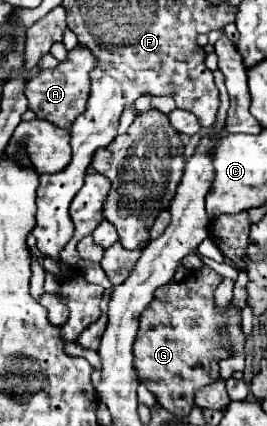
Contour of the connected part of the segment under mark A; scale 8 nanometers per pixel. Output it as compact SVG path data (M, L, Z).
M77 45L69 51L67 61L61 61L57 69L45 69L39 77L27 83L25 95L29 99L29 109L37 113L37 119L47 119L63 129L71 129L77 115L85 111L89 99L89 71L95 67L95 57L83 47Z

